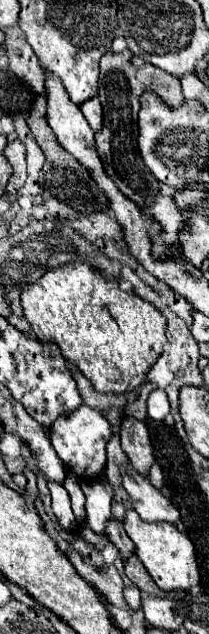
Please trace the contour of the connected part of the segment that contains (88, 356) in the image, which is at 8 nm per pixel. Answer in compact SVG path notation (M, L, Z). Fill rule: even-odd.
M69 262L61 268L49 270L43 278L29 284L21 292L21 302L35 336L43 338L45 342L55 342L61 348L63 358L73 362L99 392L131 392L139 388L147 378L151 362L159 358L167 342L167 320L153 304L141 300L133 292L121 290L115 276L109 278L83 262Z

